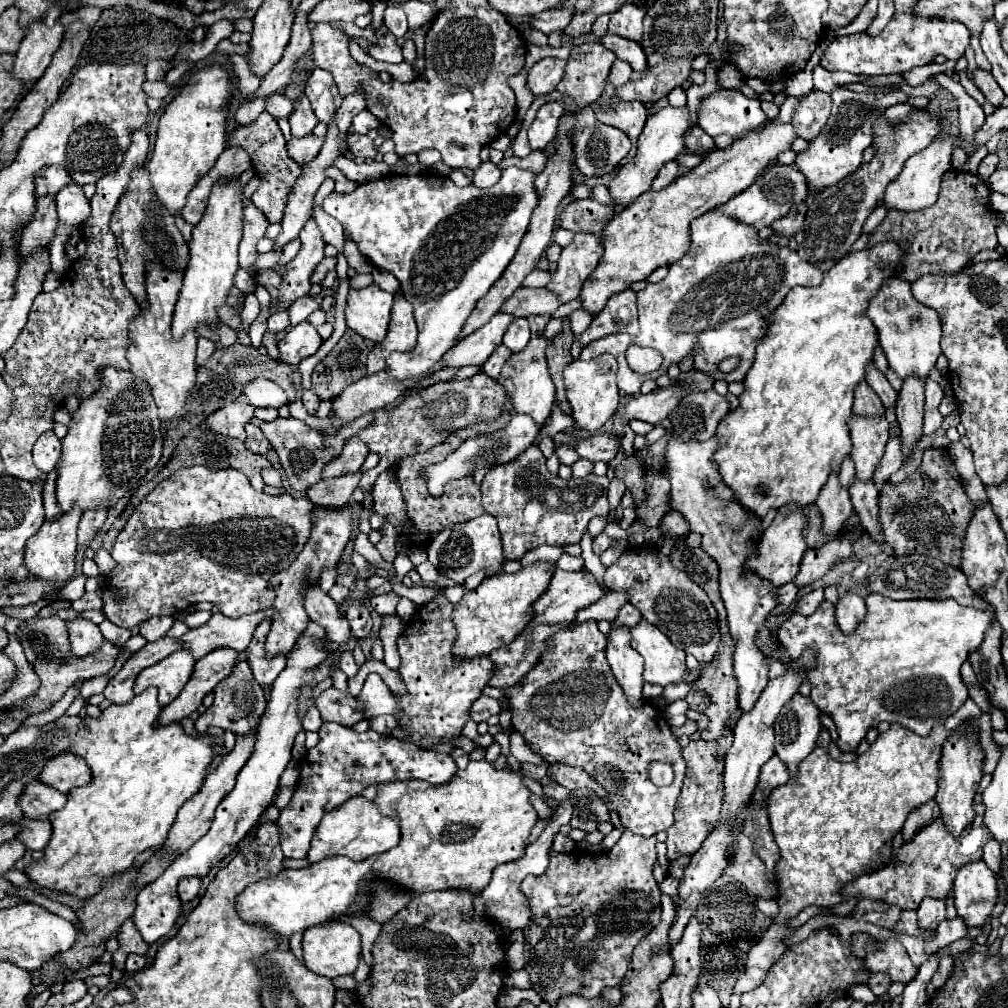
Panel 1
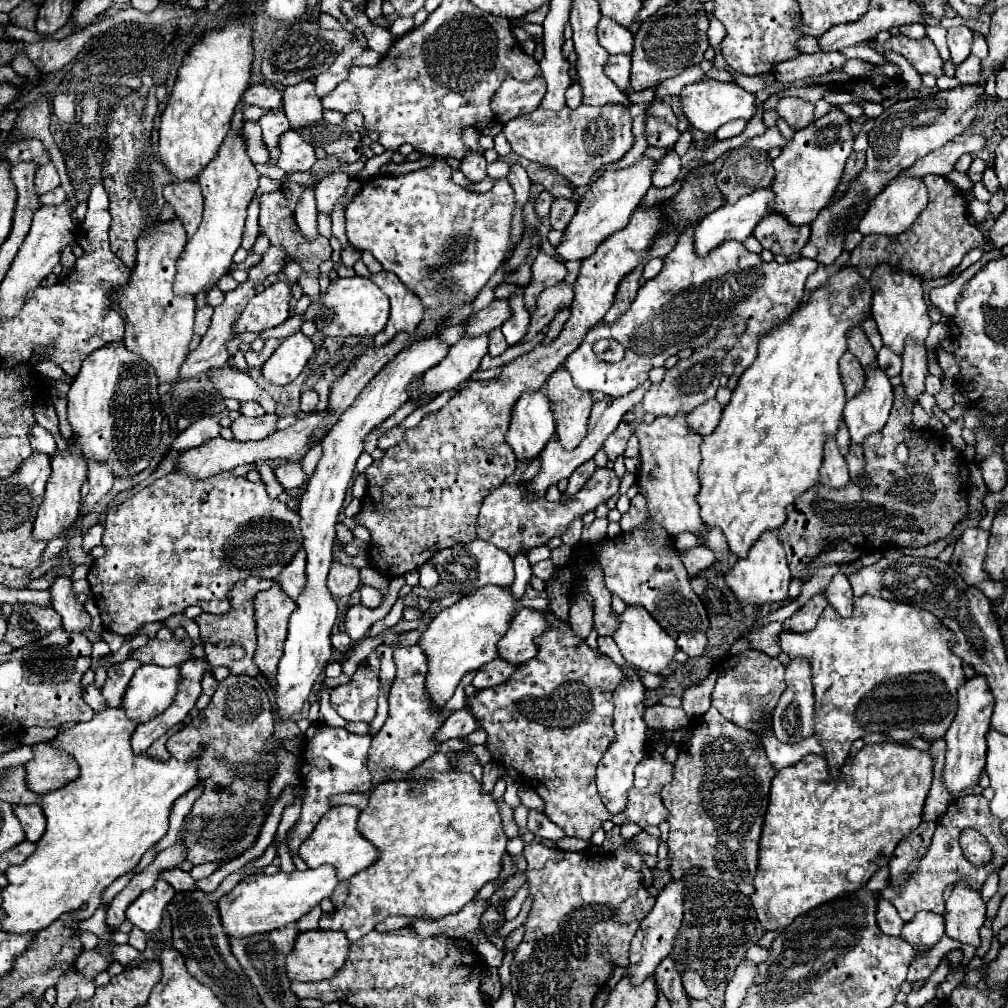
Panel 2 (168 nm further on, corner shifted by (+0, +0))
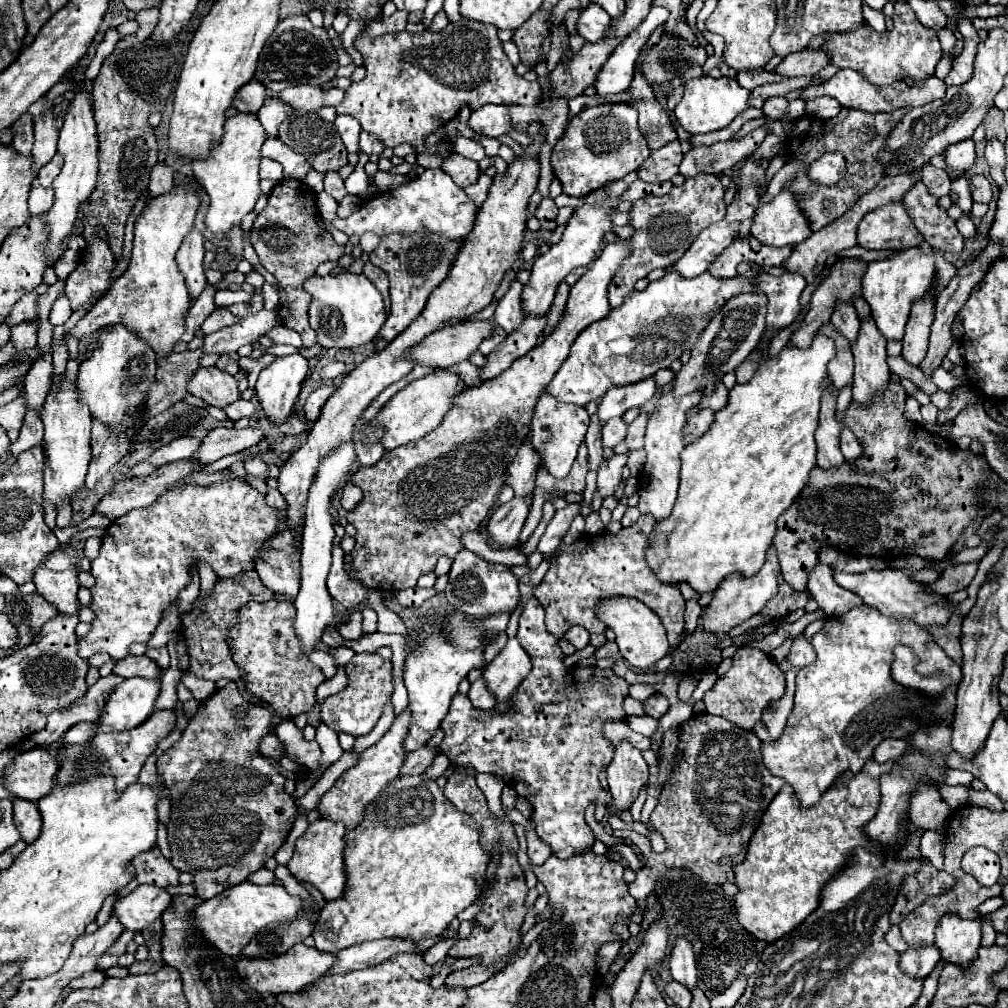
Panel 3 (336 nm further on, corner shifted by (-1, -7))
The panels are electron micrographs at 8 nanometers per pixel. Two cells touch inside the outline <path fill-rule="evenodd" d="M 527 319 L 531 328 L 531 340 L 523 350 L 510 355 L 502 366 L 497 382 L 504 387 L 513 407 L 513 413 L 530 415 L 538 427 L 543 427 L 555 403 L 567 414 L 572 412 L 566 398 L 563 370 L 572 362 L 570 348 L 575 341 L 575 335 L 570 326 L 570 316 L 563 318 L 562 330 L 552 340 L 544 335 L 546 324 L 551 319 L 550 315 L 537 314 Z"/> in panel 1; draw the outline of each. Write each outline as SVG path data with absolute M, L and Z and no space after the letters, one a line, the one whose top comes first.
M537 314L527 317L527 319L531 328L531 340L523 350L510 355L508 361L502 366L497 382L504 387L506 396L513 407L513 413L530 415L538 427L543 427L554 407L556 393L556 387L549 374L546 360L546 351L552 344L552 340L544 335L544 329L551 316Z
M570 316L563 318L562 330L549 345L546 351L546 360L548 371L556 387L555 403L567 414L571 414L572 410L566 398L566 389L563 383L563 370L572 362L570 357L570 348L575 341L575 335L572 333L570 326Z

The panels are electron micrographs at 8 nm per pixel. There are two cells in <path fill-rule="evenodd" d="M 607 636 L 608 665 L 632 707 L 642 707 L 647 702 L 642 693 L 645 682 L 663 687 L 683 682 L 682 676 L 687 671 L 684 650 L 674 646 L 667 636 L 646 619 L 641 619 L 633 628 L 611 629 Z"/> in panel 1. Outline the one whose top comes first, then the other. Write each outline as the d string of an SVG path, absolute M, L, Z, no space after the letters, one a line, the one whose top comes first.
M641 619L638 625L629 630L632 649L644 661L645 682L663 687L683 682L682 676L687 671L684 650L674 646L646 619Z
M628 627L611 629L607 636L606 658L614 679L622 687L629 704L632 707L642 707L647 702L642 693L645 686L644 661L632 649L630 630Z

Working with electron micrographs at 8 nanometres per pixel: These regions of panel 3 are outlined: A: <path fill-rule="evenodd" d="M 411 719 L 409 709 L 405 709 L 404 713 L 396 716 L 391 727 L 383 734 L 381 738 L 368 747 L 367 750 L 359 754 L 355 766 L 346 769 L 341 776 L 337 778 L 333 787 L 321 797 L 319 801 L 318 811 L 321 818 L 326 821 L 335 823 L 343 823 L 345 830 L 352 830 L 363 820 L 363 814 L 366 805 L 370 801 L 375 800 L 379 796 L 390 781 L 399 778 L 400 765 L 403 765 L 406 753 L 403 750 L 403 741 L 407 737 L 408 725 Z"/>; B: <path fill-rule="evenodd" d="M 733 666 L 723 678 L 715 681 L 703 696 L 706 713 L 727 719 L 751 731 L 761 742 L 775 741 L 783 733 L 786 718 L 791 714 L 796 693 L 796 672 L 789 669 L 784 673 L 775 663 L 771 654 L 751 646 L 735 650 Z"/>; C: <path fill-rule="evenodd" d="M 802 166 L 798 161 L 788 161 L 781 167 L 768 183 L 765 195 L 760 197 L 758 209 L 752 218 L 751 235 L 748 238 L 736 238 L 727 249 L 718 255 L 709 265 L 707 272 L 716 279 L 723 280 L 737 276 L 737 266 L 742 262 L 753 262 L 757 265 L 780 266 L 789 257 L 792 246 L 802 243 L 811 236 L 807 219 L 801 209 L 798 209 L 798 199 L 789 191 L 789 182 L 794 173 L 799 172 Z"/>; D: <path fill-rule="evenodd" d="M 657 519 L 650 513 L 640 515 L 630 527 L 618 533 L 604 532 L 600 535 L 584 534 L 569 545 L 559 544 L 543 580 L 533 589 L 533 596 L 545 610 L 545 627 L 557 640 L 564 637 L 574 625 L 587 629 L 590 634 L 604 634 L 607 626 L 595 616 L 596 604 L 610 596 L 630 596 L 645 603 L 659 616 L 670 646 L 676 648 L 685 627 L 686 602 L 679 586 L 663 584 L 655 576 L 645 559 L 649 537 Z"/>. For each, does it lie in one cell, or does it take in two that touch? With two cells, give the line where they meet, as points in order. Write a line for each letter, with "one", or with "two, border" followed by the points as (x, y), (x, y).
A: one
B: two, border (784, 673), (784, 692), (762, 713), (760, 720), (752, 728), (752, 731)
C: two, border (750, 236), (766, 245), (777, 247), (791, 246)
D: one

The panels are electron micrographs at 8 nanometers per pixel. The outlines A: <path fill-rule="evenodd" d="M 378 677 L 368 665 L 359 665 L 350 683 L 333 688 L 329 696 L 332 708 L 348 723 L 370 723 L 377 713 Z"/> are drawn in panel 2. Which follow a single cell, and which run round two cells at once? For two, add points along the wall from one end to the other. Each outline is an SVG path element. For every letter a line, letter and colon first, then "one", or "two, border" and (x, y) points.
A: one

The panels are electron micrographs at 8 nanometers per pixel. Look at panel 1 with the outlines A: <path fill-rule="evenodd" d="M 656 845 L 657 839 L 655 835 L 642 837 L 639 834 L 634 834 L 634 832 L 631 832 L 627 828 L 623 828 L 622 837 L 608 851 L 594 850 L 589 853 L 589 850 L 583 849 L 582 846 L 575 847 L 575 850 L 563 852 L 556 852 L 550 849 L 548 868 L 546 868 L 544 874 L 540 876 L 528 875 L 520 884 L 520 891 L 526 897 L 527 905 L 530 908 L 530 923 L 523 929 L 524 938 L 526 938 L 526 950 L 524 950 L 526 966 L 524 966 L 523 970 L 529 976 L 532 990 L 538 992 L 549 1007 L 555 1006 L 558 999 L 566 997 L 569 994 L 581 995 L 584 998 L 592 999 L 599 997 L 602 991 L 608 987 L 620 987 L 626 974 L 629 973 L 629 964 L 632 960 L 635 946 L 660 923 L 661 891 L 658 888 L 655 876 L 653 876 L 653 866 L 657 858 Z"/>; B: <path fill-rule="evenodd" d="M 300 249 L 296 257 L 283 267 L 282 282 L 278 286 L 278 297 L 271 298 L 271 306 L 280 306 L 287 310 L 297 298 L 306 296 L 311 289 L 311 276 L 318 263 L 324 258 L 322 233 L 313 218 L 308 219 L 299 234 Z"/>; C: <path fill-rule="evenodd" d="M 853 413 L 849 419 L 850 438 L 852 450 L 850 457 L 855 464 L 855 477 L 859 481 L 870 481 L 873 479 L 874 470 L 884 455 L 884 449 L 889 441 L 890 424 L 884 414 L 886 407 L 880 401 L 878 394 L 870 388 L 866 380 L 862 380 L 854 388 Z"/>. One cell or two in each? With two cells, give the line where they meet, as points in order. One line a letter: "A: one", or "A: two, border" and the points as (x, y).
A: one
B: one
C: two, border (852, 413), (860, 416), (883, 415)

